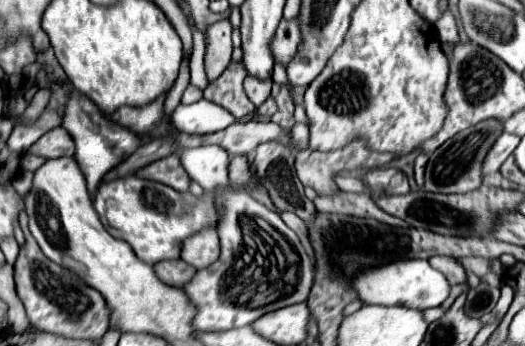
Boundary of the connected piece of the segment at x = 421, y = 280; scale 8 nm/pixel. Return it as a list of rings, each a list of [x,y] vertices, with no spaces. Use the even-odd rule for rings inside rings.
[[[402,260],[390,262],[390,266],[378,266],[378,270],[362,270],[358,280],[354,278],[354,290],[358,290],[358,300],[364,304],[384,304],[384,306],[408,306],[416,310],[426,310],[440,306],[450,292],[450,286],[442,272],[434,270],[428,260]]]

